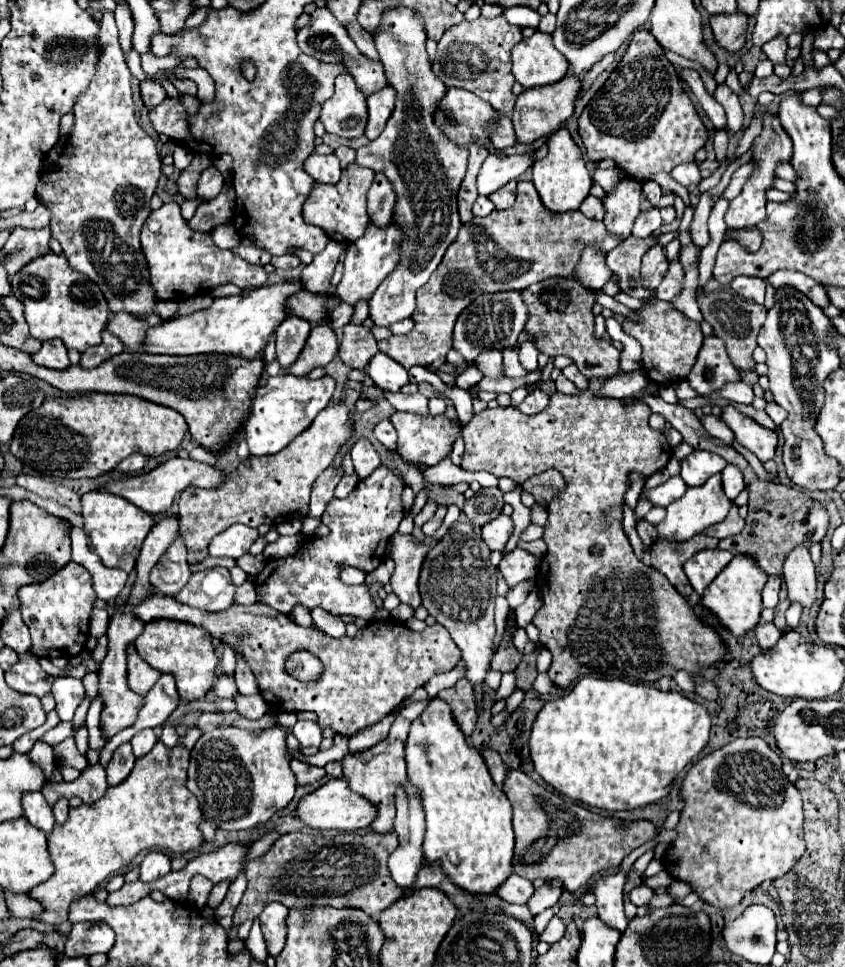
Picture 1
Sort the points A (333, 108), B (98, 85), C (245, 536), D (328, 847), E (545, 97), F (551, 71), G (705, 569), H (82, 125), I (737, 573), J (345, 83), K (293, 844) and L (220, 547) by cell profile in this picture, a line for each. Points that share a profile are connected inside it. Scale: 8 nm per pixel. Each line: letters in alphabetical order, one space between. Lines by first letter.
A J
B H
C L
D K
E
F
G
I

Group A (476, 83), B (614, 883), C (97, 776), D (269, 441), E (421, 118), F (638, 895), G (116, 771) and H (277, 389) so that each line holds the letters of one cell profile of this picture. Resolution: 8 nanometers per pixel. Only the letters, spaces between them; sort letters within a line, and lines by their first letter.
A
B
C
D H
E
F
G

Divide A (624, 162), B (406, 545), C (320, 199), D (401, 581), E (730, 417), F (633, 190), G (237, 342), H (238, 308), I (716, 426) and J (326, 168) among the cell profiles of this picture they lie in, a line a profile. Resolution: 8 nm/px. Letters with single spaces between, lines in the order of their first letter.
A
B D
C
E
F
G H
I
J

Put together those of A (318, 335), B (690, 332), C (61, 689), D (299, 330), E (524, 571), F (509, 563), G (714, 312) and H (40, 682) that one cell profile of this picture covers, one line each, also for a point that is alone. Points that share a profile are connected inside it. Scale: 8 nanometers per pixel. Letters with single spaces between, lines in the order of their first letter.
A
B
C
D
E F
G
H

